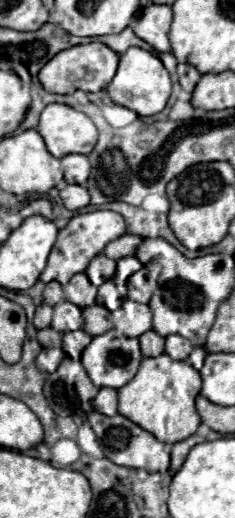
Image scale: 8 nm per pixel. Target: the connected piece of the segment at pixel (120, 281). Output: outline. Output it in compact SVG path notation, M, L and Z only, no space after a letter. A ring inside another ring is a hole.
M126 256L126 258L118 260L116 274L114 274L112 280L114 280L114 284L116 284L116 288L118 288L118 292L120 292L122 298L126 298L126 280L134 272L138 272L140 268L142 268L142 264L140 264L140 260L136 256Z

